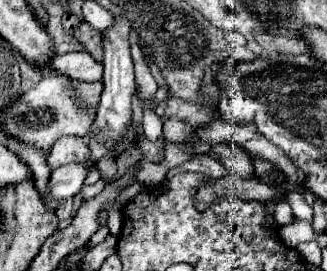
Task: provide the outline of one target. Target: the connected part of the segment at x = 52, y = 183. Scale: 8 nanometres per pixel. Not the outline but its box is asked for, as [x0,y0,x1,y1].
[43,165,87,201]

